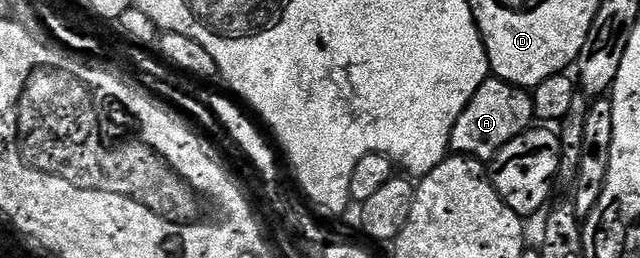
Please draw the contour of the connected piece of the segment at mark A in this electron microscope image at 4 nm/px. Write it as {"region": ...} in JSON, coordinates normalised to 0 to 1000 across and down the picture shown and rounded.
{"region":[[[766,295],[753,333],[734,360],[730,419],[723,419],[717,465],[711,465],[702,578],[709,601],[731,605],[763,636],[788,566],[798,558],[798,543],[805,543],[805,527],[819,504],[828,500],[834,473],[831,360],[825,345],[788,318],[783,302]]]}

